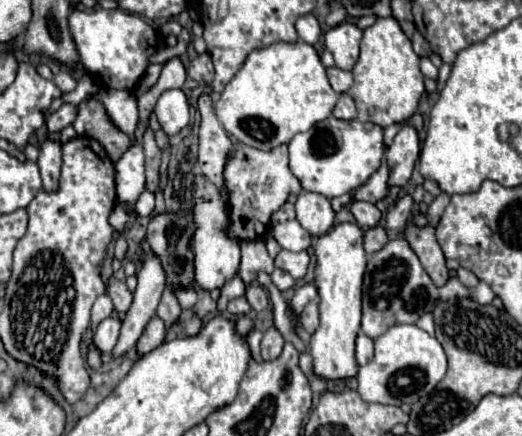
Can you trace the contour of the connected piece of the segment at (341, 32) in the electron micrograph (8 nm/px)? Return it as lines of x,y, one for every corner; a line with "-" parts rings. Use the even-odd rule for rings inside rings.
355,21
341,23
325,33
325,47
331,51
339,69
351,71
359,57
359,41
363,37
363,29
357,27

